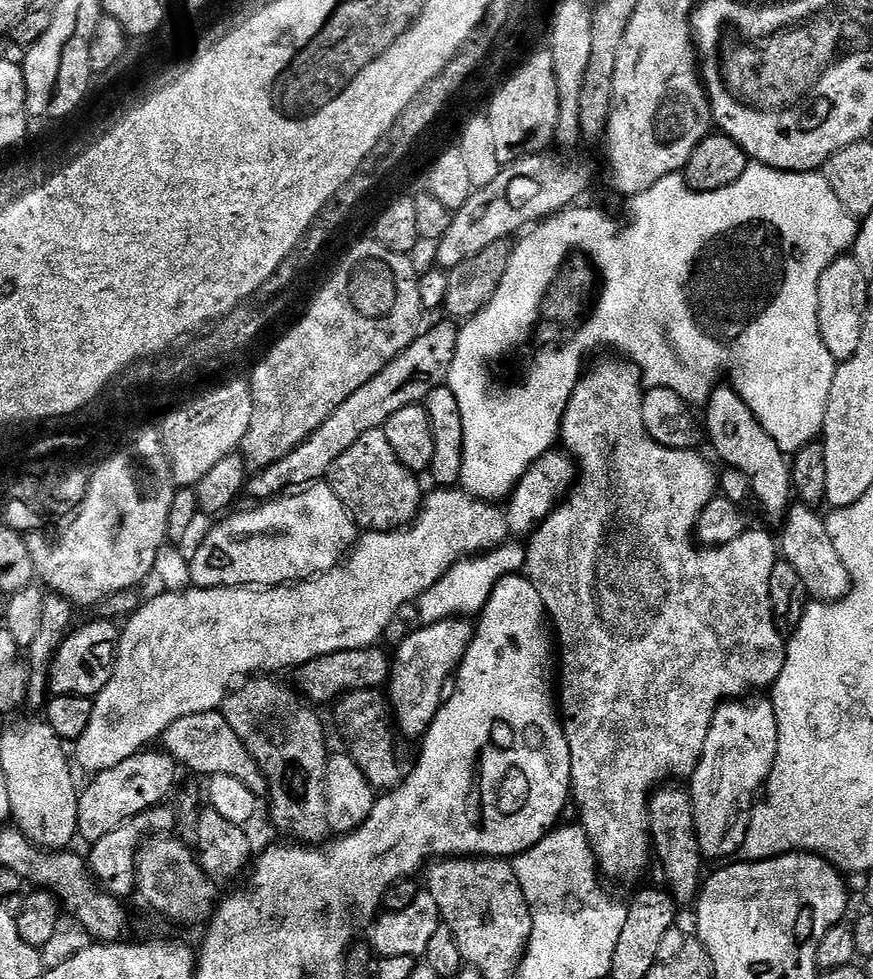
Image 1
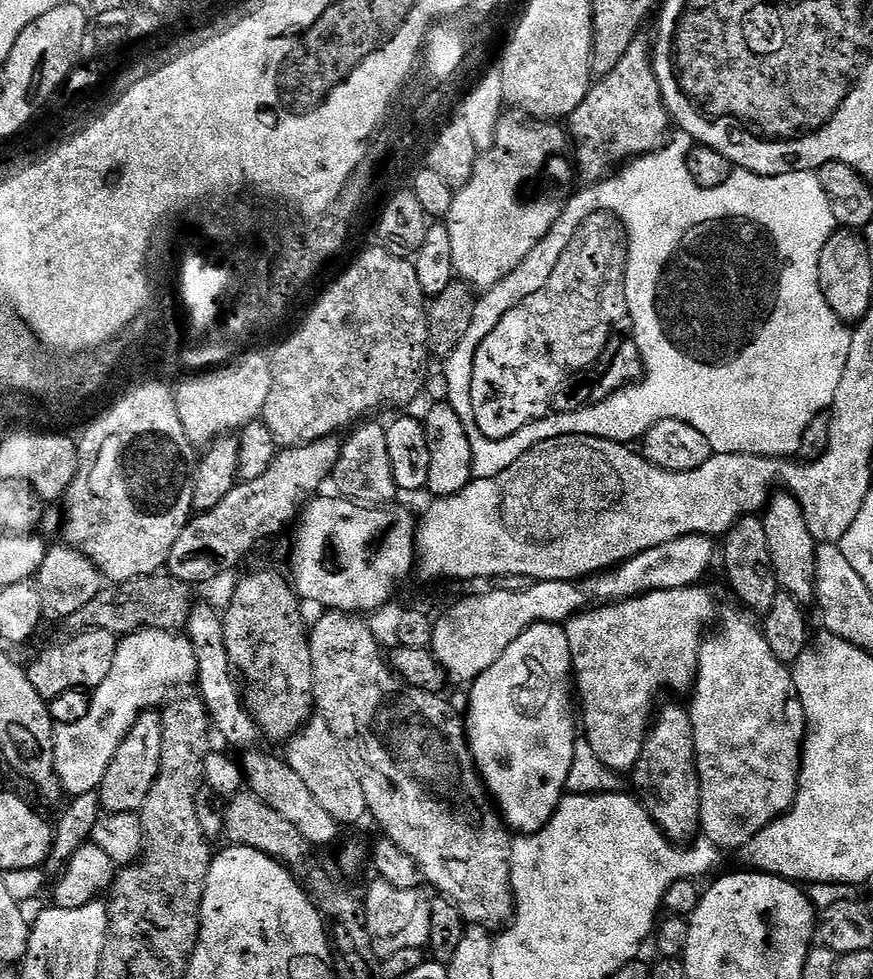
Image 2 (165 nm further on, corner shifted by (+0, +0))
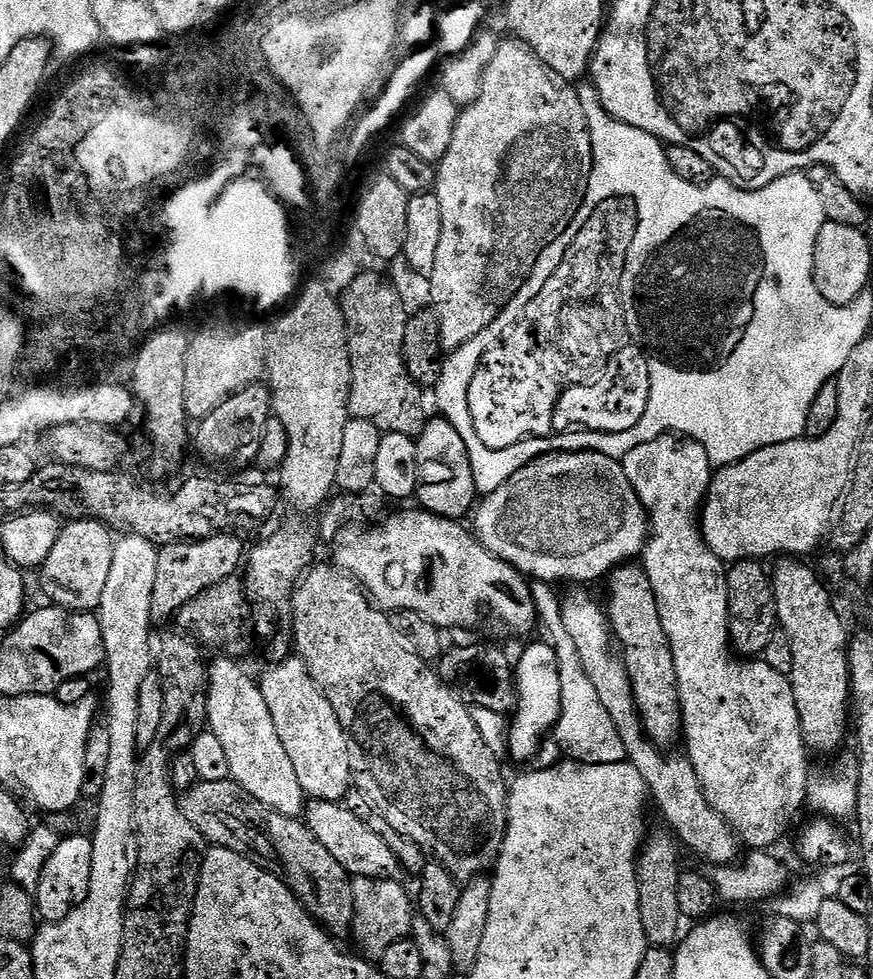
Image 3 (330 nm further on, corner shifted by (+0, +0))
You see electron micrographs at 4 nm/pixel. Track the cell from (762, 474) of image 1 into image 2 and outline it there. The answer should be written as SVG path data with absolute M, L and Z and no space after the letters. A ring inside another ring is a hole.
M787 491L780 492L769 499L762 512L764 529L766 530L766 546L770 546L770 562L772 573L776 575L776 583L783 591L796 600L808 602L813 599L814 562L816 561L817 541L806 526L806 518L802 514L802 506Z

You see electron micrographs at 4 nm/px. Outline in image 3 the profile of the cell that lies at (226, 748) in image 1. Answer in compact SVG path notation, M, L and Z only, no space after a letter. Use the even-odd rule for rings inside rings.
M312 800L306 808L306 823L314 834L334 858L338 858L338 866L345 868L349 877L374 878L375 880L400 880L402 869L396 855L362 818L358 818L343 803L334 800Z

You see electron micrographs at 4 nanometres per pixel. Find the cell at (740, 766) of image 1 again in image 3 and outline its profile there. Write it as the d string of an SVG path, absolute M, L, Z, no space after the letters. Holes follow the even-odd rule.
M669 434L654 438L654 442L646 442L646 446L634 446L630 454L622 457L624 473L630 478L630 486L638 494L640 504L648 513L650 535L648 543L644 545L642 553L642 567L650 578L650 586L654 590L654 598L658 602L658 614L662 618L662 630L666 630L666 638L670 642L670 650L674 654L674 670L678 674L678 694L680 695L680 710L682 713L682 740L688 743L686 757L693 764L694 773L698 776L698 782L704 791L708 804L718 815L732 828L739 843L752 850L768 850L771 844L776 844L788 832L792 819L800 812L800 807L805 807L808 798L808 756L809 749L804 743L804 736L800 732L800 719L798 718L798 706L794 702L794 690L792 681L787 675L771 668L763 658L737 658L728 638L728 578L726 575L725 561L708 549L704 540L704 534L700 531L698 517L702 512L705 496L708 495L708 487L714 475L714 466L706 454L706 450L697 440L687 439L679 434Z

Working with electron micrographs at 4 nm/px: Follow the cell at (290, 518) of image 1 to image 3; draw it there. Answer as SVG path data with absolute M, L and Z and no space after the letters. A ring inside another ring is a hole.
M396 512L385 515L379 522L356 530L353 536L344 534L335 541L335 567L347 572L362 585L365 593L385 613L419 612L441 630L468 628L476 624L480 616L493 616L501 620L512 632L531 633L536 627L537 614L534 599L528 589L529 581L520 571L504 560L498 559L476 539L471 531L463 528L460 520L448 520L432 512Z

